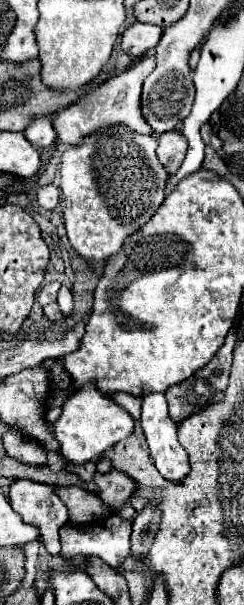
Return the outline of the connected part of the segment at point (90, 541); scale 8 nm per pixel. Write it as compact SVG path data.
M110 511L108 519L96 527L72 527L68 523L60 529L62 555L66 561L96 555L118 569L130 553L130 531L132 525L122 521L116 511Z

